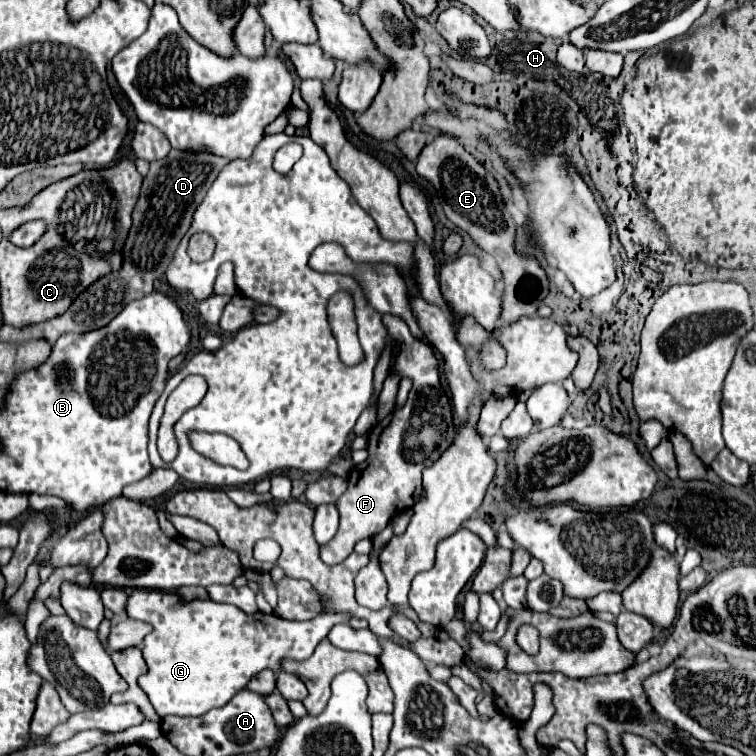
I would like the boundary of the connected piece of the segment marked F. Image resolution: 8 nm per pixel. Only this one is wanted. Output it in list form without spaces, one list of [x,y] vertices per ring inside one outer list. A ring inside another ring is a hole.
[[[384,316],[390,336],[400,340],[398,356],[392,362],[390,374],[412,380],[412,390],[402,408],[394,408],[388,416],[386,428],[378,434],[368,436],[368,460],[364,468],[356,470],[356,476],[348,478],[346,492],[338,498],[336,506],[340,512],[340,528],[330,544],[320,546],[320,560],[328,566],[340,564],[352,554],[354,544],[362,538],[372,538],[386,528],[386,524],[400,512],[414,506],[414,492],[420,494],[422,470],[438,460],[438,456],[450,446],[454,438],[452,406],[438,378],[438,360],[428,342],[416,340],[404,320],[398,316]]]

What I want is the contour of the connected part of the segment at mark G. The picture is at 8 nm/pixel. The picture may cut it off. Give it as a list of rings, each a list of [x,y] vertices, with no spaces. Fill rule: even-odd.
[[[132,590],[126,602],[126,616],[134,620],[142,620],[152,624],[152,632],[146,636],[143,642],[143,658],[148,664],[148,674],[140,676],[138,686],[146,692],[148,700],[152,702],[156,714],[160,718],[164,716],[202,716],[212,708],[220,708],[238,694],[254,674],[270,668],[276,674],[280,672],[280,660],[292,658],[292,660],[306,660],[316,644],[328,636],[330,628],[340,622],[348,622],[348,612],[324,612],[320,616],[314,616],[308,622],[290,622],[282,620],[272,614],[244,614],[242,610],[230,606],[230,604],[216,604],[210,600],[194,600],[188,604],[180,604],[178,596],[158,590]]]

